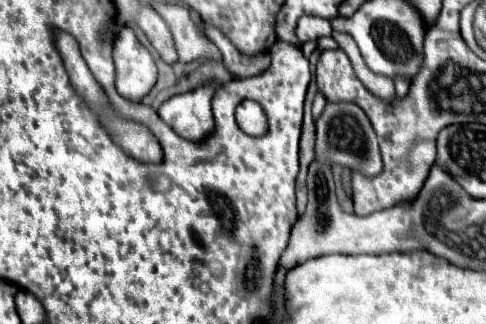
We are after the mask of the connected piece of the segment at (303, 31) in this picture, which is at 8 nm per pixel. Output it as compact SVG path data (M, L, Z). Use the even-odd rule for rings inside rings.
M299 17L297 27L295 27L295 35L297 35L299 43L317 41L319 37L331 37L331 33L333 33L333 29L331 29L329 21L323 17Z

